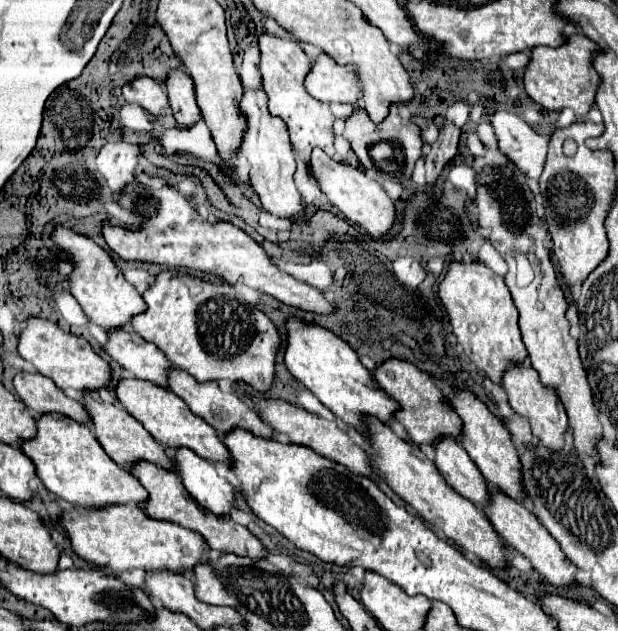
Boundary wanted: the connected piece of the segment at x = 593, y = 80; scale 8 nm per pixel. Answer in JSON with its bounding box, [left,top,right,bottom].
[523,35,599,121]

